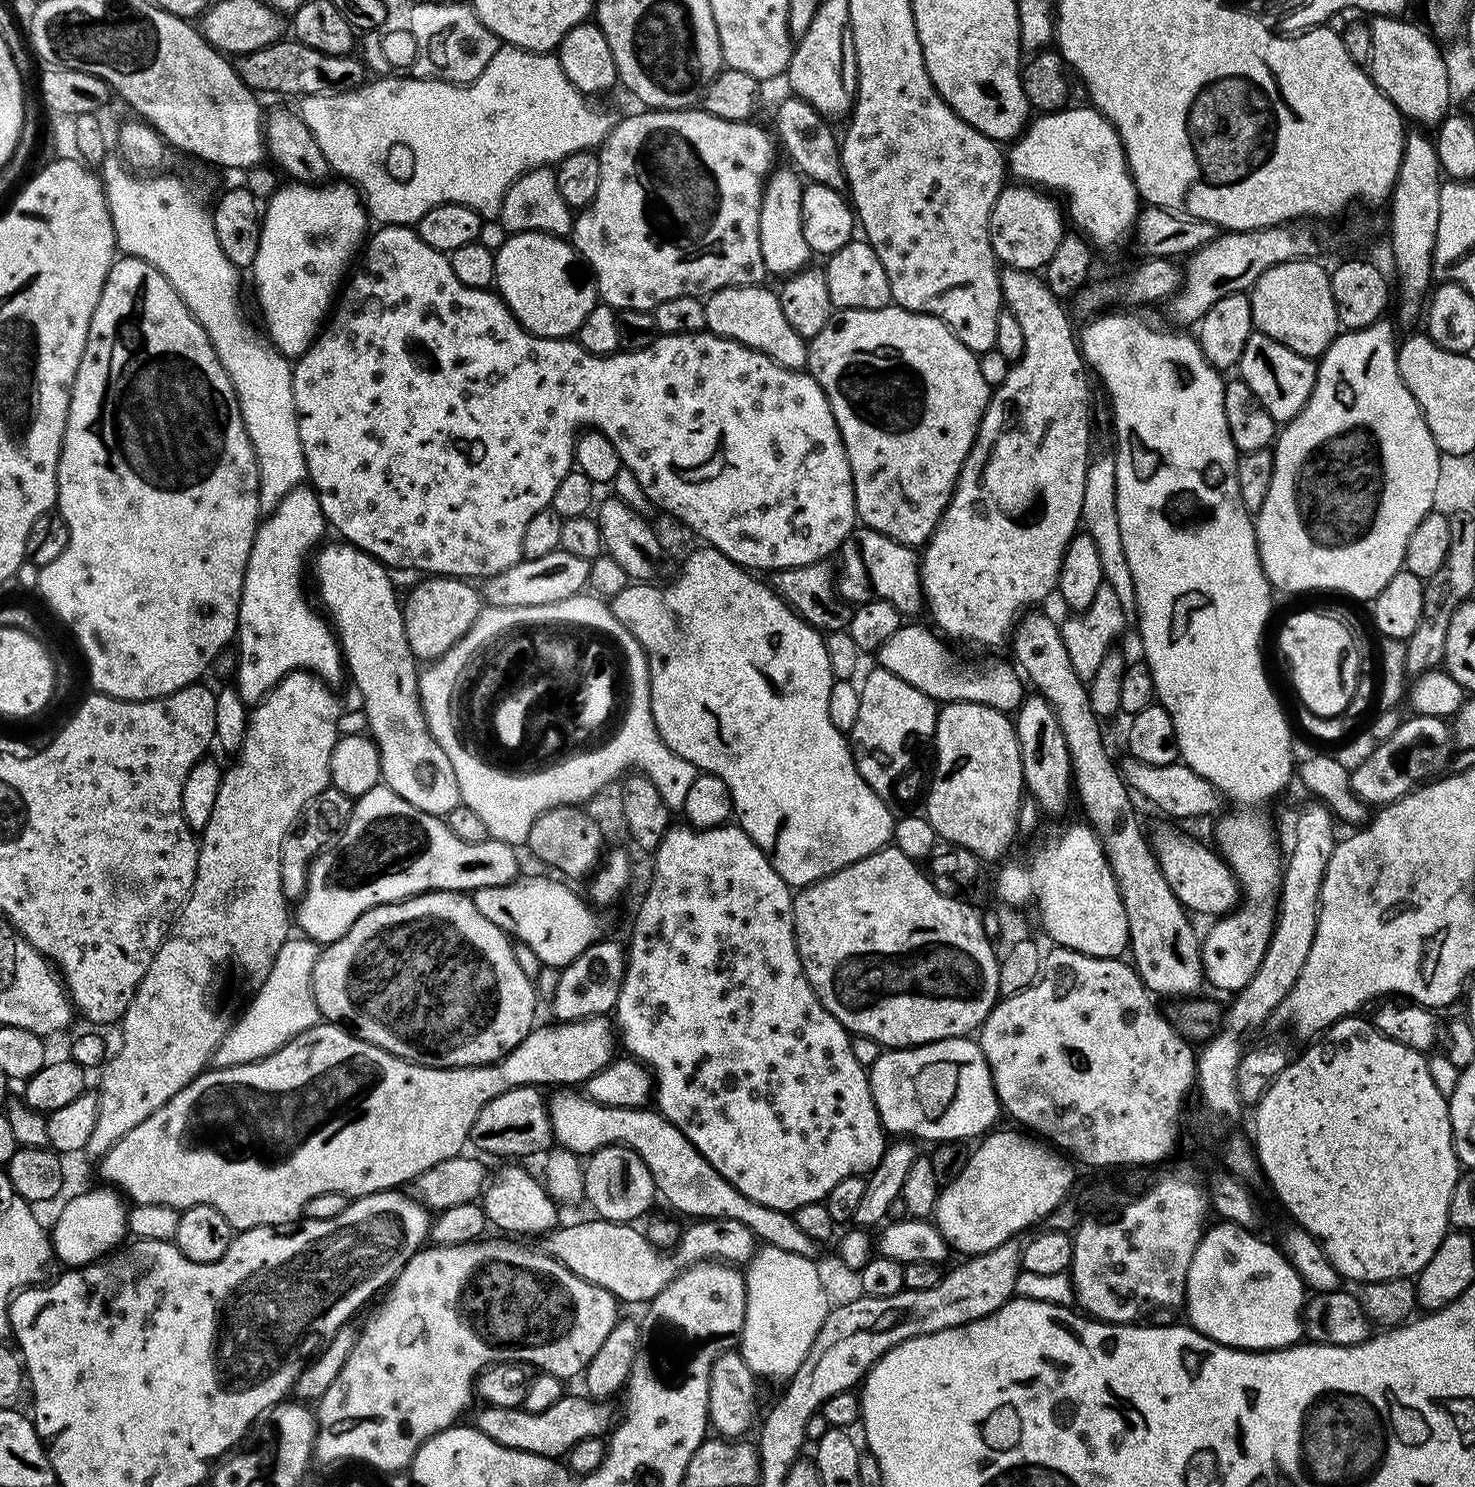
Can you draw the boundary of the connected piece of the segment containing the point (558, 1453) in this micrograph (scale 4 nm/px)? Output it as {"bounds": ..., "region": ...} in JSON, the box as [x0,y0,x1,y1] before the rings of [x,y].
{"bounds":[474,1394,614,1458],"region":[[[565,1394],[558,1402],[554,1402],[554,1406],[549,1406],[547,1410],[541,1412],[528,1412],[522,1406],[518,1408],[484,1406],[477,1414],[474,1426],[482,1434],[486,1434],[486,1438],[507,1448],[539,1456],[564,1458],[578,1442],[595,1436],[603,1437],[614,1424],[611,1403],[597,1402],[587,1395],[579,1395]]]}

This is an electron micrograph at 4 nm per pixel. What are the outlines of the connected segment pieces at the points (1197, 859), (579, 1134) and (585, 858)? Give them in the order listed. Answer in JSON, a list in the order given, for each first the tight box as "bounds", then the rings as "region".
[{"bounds":[1151,832,1242,918],"region":[[[1160,832],[1156,840],[1154,836],[1151,846],[1170,890],[1174,890],[1178,902],[1189,913],[1197,912],[1200,916],[1219,918],[1228,915],[1239,905],[1242,893],[1236,875],[1224,861],[1224,857],[1211,847],[1208,849],[1206,845],[1199,844],[1180,832]]]},{"bounds":[548,1090,821,1260],"region":[[[556,1090],[548,1100],[548,1113],[552,1123],[552,1139],[567,1152],[587,1158],[592,1153],[611,1144],[623,1144],[634,1150],[646,1162],[656,1183],[656,1191],[672,1208],[677,1208],[684,1216],[705,1220],[737,1220],[744,1223],[761,1245],[778,1246],[790,1254],[802,1254],[802,1258],[816,1260],[821,1255],[821,1241],[810,1238],[798,1226],[795,1215],[782,1210],[770,1210],[746,1194],[738,1194],[706,1158],[691,1144],[660,1111],[651,1107],[615,1108],[594,1102],[589,1096],[576,1090]]]},{"bounds":[527,804,605,878],"region":[[[570,804],[551,808],[546,810],[546,814],[537,818],[534,826],[530,826],[527,851],[532,851],[542,863],[557,868],[561,872],[557,873],[564,878],[569,878],[568,876],[591,877],[601,863],[602,853],[605,851],[604,836],[600,833],[595,818],[587,816],[584,810],[583,807]]]}]

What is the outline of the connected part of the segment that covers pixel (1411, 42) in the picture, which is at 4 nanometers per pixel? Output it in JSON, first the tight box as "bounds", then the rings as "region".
{"bounds":[1366,15,1453,129],"region":[[[1373,15],[1370,20],[1370,58],[1366,65],[1366,71],[1378,86],[1378,90],[1398,111],[1405,121],[1417,120],[1417,125],[1425,129],[1435,129],[1444,117],[1449,115],[1450,106],[1453,100],[1450,96],[1449,79],[1446,76],[1445,53],[1438,43],[1437,37],[1433,35],[1427,27],[1419,28],[1416,24],[1411,24],[1408,20],[1400,20],[1399,15],[1377,16]]]}

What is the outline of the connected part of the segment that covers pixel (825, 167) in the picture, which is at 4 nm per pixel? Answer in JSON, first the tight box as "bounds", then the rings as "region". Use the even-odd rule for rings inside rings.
{"bounds":[776,95,844,189],"region":[[[789,95],[776,108],[776,132],[779,147],[793,160],[795,171],[813,184],[843,189],[844,167],[840,157],[841,141],[832,133],[833,125],[801,96]],[[780,135],[780,136],[779,136]],[[796,163],[796,164],[795,164]]]}

